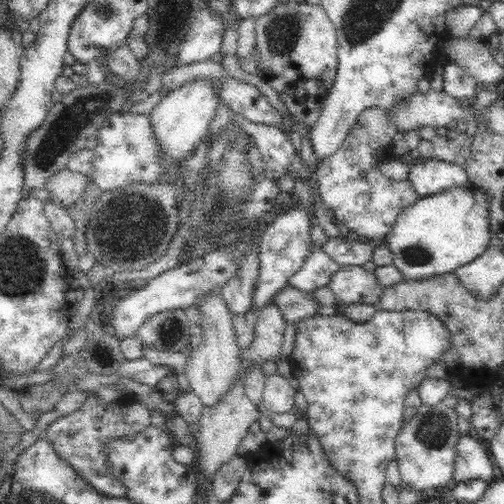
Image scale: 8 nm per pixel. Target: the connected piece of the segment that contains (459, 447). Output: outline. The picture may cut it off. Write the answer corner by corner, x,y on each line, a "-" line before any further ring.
470,433
459,434
453,452
453,483
478,480
478,478
492,482
495,479
493,464
489,460
484,446

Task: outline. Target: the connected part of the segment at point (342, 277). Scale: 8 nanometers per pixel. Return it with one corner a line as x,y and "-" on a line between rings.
361,265
342,266
328,285
338,295
339,304
362,303
375,307
380,306
380,296
385,289
376,273

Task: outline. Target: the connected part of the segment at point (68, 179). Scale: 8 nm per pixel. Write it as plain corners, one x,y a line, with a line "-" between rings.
66,166
50,174
43,188
50,192
51,199
56,204
69,210
78,202
90,180
90,175

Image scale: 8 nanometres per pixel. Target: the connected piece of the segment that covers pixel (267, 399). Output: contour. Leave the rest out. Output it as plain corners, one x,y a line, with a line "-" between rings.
278,374
265,376
263,403
264,407
276,414
296,411
295,390
286,378

